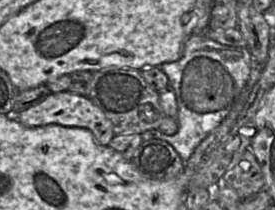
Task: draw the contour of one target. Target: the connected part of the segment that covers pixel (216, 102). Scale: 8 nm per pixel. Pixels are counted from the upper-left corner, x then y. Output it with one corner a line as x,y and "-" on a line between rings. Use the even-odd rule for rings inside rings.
192,34
185,41
182,57
163,63
159,68
167,75
178,105
178,131
167,135
158,129
141,134
142,140
161,139
168,142
185,163
198,145
226,118
247,84
252,72
252,56
246,47
220,44
206,34

